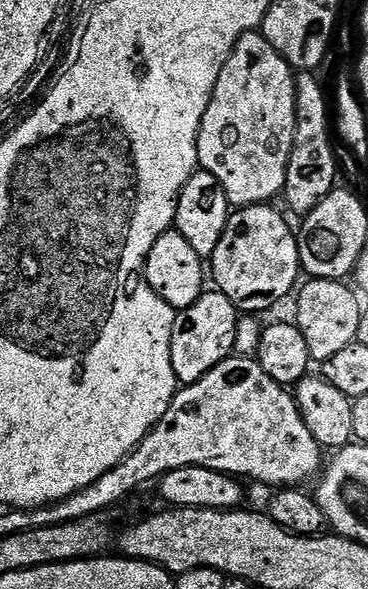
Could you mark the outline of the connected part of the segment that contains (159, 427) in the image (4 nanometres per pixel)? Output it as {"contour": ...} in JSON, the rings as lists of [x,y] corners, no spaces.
{"contour":[[[232,355],[217,363],[217,367],[213,367],[213,371],[206,373],[197,383],[182,386],[169,403],[169,411],[165,411],[149,435],[145,435],[142,443],[121,464],[105,471],[97,483],[89,483],[89,487],[83,487],[63,500],[61,517],[65,521],[76,521],[94,513],[107,513],[110,505],[125,500],[138,485],[162,479],[170,469],[200,465],[239,479],[252,477],[263,485],[275,485],[271,487],[299,487],[307,483],[303,481],[311,476],[314,478],[320,472],[324,461],[324,450],[319,448],[317,439],[309,435],[309,427],[305,427],[301,419],[294,396],[271,379],[254,356]]]}

